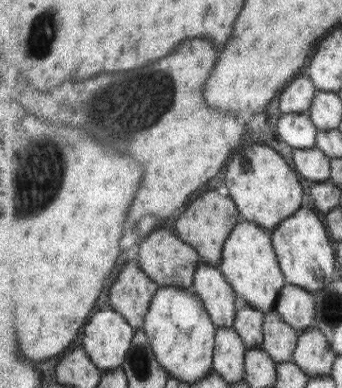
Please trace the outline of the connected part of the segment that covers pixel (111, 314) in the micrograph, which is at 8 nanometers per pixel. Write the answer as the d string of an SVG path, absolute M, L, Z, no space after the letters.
M103 310L103 312L97 312L93 316L89 326L88 324L85 325L85 336L82 344L101 368L106 371L116 370L123 368L126 363L129 351L133 348L137 331L138 328L133 326L122 312L118 310Z

